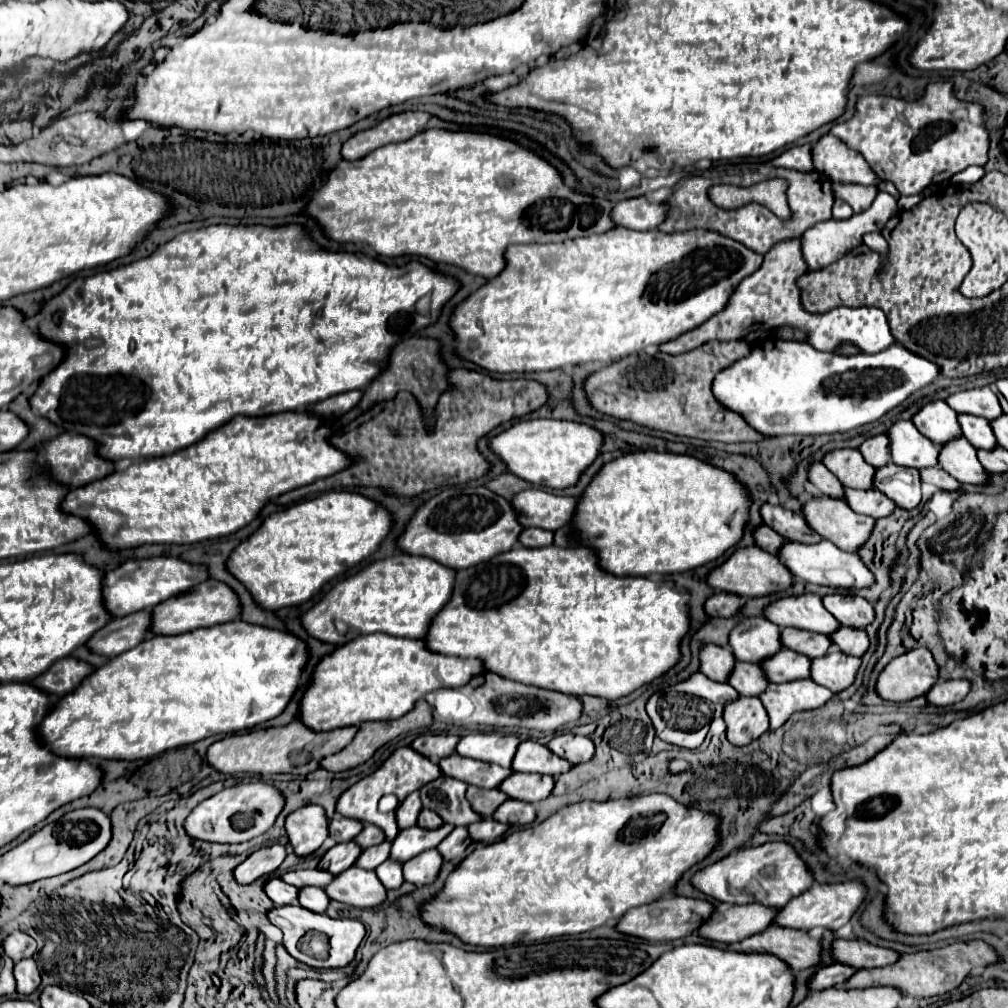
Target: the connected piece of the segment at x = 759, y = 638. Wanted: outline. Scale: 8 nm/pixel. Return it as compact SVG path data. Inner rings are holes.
M749 617L739 621L729 633L729 645L737 661L761 663L767 655L781 649L781 629L765 617Z

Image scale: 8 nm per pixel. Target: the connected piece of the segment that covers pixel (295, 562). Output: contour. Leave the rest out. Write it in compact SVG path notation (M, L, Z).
M329 491L319 497L299 501L283 511L271 513L255 533L251 533L231 551L225 567L237 581L247 587L253 601L261 609L279 611L283 607L293 607L309 601L325 583L333 581L335 577L343 575L347 569L355 567L359 561L375 553L377 545L387 537L389 531L391 515L375 501L351 491Z

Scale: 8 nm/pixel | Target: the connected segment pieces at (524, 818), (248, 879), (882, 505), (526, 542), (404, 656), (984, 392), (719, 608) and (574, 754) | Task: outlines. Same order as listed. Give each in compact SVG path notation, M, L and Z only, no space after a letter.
M507 799L497 815L493 815L497 821L503 821L507 825L529 825L535 821L537 817L537 811L535 811L535 805L531 803L525 803L525 801L517 801L517 799Z
M269 845L261 847L259 851L251 853L241 865L235 869L235 879L241 885L249 885L261 875L273 873L285 859L285 847L283 845Z
M843 489L843 497L847 501L847 505L855 511L855 513L865 513L873 519L879 519L883 515L891 515L893 509L897 507L891 499L887 499L885 495L881 495L875 489L867 489L867 491L859 491L859 489Z
M525 529L519 533L519 543L523 547L547 547L553 543L553 531Z
M363 635L337 645L313 669L297 719L311 731L329 731L365 721L389 721L403 717L417 699L441 687L459 687L483 671L479 659L437 655L425 649L423 641L393 639L391 635Z
M977 387L967 391L957 391L945 399L945 403L955 409L957 413L969 413L989 419L995 419L995 415L1001 415L1001 405L991 387Z
M713 593L705 601L705 613L709 617L733 617L741 607L741 597L739 595L729 595L729 593Z
M571 733L555 735L555 737L547 743L547 747L549 747L555 755L567 759L571 765L585 763L585 761L589 761L589 759L593 757L593 753L595 753L595 747L593 747L593 743L591 743L589 737L571 735Z

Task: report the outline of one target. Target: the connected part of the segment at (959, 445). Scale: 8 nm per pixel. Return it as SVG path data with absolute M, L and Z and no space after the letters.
M963 437L951 439L949 443L945 443L945 447L939 447L937 463L943 471L947 471L951 477L955 477L961 483L979 485L985 483L987 479L985 469L977 461L975 447Z

